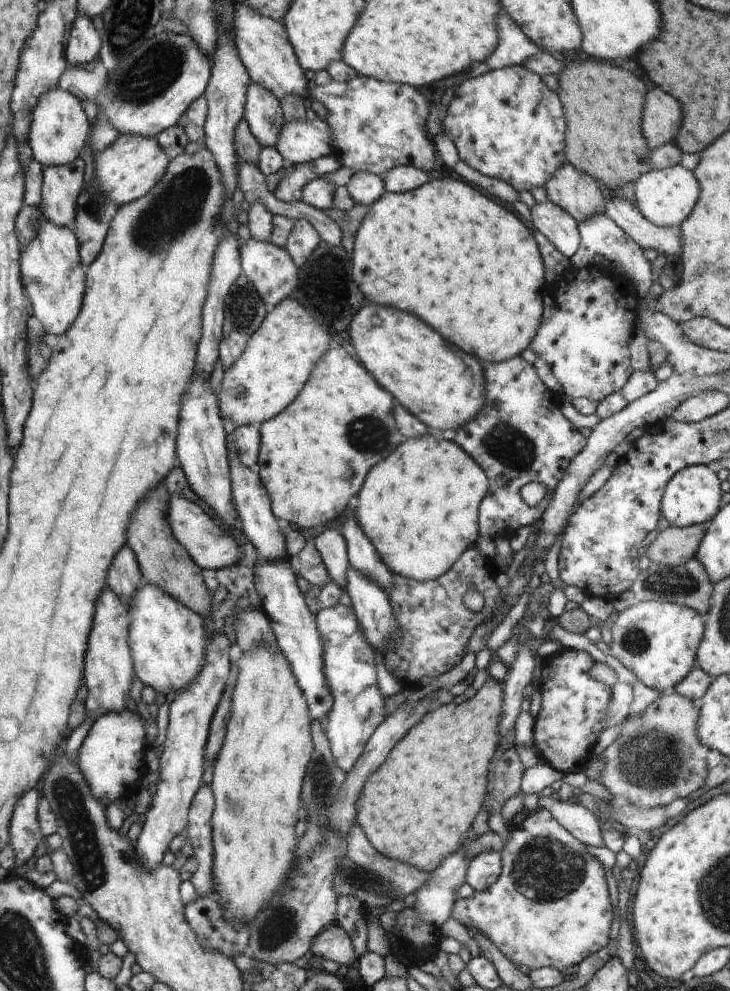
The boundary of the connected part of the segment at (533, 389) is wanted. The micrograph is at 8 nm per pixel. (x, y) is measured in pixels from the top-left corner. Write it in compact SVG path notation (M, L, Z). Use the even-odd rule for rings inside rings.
M520 356L504 362L482 361L481 363L485 376L484 406L472 420L468 420L464 426L456 428L453 441L468 456L472 457L472 460L482 468L489 480L488 492L478 506L479 536L486 536L486 538L494 540L497 538L510 539L518 528L530 526L541 520L546 508L550 506L558 482L566 474L574 456L578 452L582 452L586 446L587 437L562 415L561 399L542 382L533 364L526 362ZM528 482L538 482L538 484L546 486L546 496L538 506L530 507L522 500L520 490Z

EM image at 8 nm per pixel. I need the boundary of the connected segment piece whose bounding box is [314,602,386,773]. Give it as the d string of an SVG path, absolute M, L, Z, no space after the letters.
M338 602L334 606L321 609L314 617L324 646L324 678L332 694L332 708L324 720L324 730L336 766L347 773L360 758L368 739L386 718L385 697L376 680L374 649L364 638L364 631L353 607Z

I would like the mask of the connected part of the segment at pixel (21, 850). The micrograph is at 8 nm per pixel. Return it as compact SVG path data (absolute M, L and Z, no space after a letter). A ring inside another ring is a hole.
M36 789L28 790L24 794L24 802L16 806L16 818L12 821L12 848L16 859L16 868L26 864L26 860L34 854L36 846L42 844L42 834L40 832L39 806L40 796Z

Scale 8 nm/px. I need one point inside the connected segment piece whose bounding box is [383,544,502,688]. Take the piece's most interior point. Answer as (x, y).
(435, 625)

